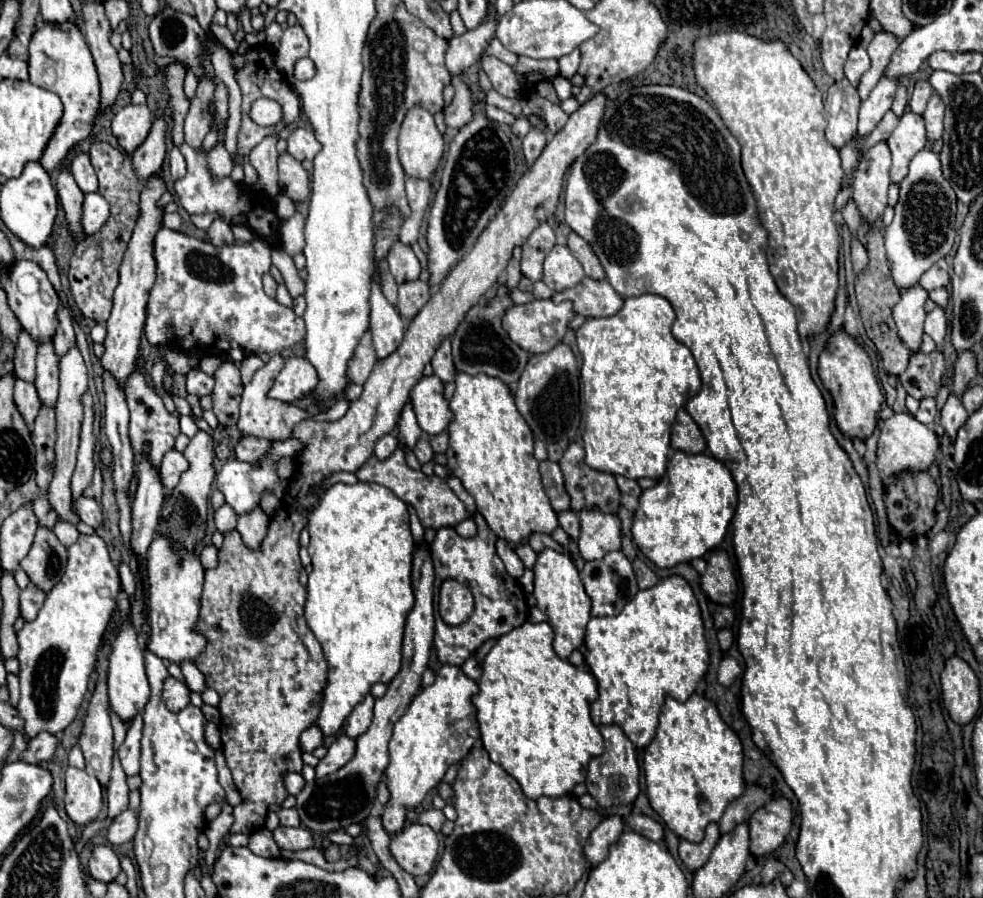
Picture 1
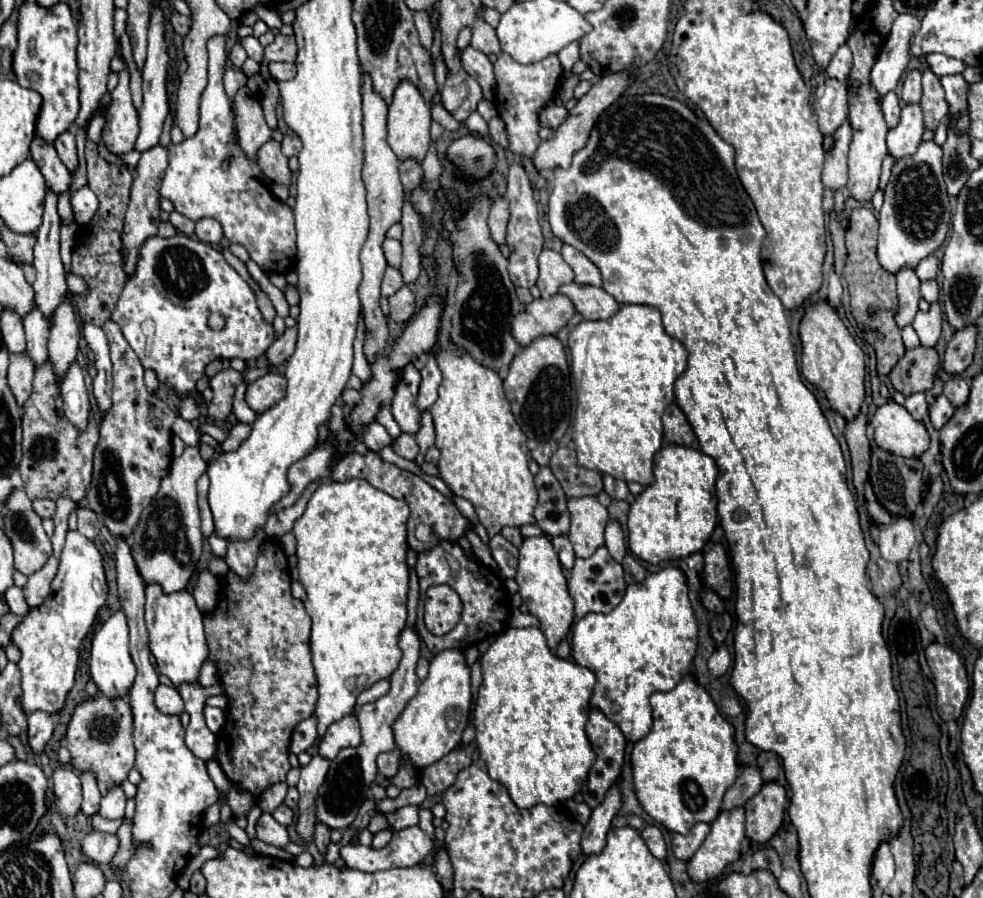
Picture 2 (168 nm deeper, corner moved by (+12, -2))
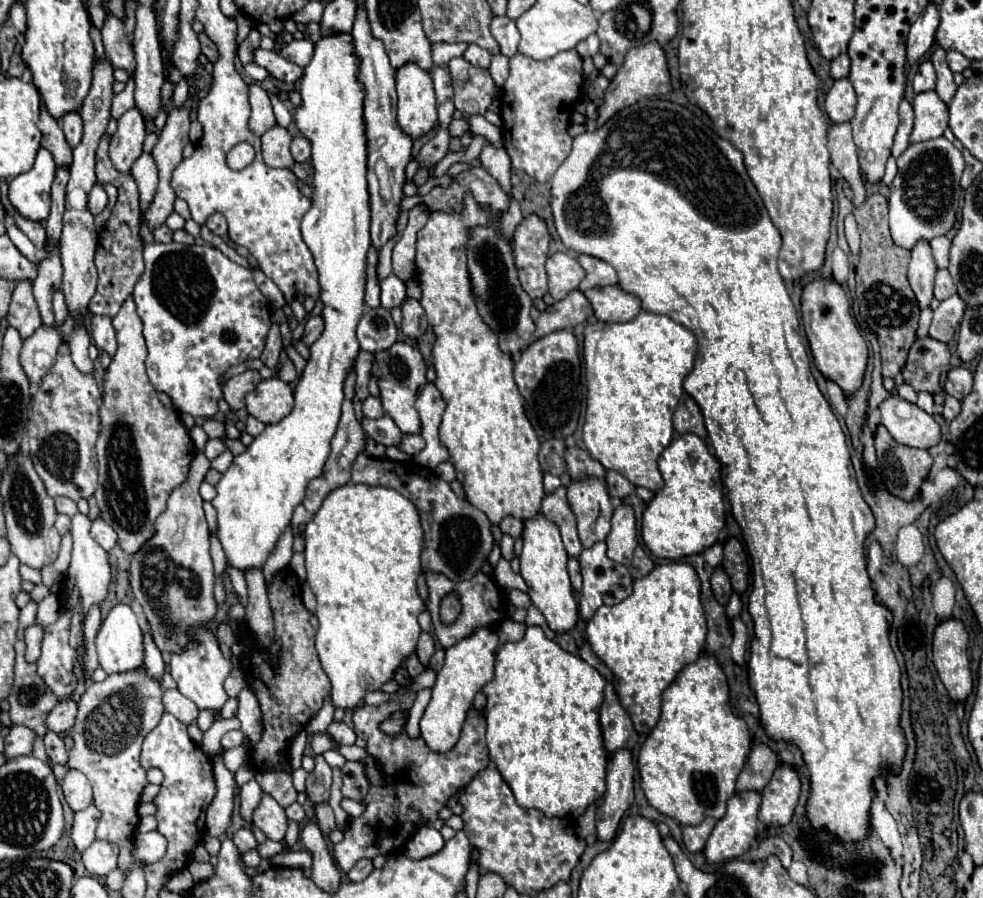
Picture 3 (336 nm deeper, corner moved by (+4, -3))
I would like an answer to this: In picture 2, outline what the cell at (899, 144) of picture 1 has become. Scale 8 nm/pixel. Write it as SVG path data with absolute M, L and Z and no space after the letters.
M919 104L903 106L899 124L895 128L891 128L887 134L889 154L895 158L913 154L923 138L923 132L925 132L925 122L923 122L921 106Z

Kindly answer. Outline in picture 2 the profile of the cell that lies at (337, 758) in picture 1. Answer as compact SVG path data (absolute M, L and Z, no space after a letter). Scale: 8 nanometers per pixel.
M319 754L311 758L307 766L301 768L301 778L297 782L299 790L299 820L297 820L297 834L305 842L307 852L313 856L313 866L323 866L325 856L317 850L313 842L313 830L315 830L315 800L321 784L325 782L325 774L329 770L329 760L321 758Z

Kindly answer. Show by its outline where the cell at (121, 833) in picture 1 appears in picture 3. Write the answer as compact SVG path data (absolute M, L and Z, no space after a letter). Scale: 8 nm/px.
M95 839L93 845L89 845L89 849L85 849L83 863L91 875L103 877L117 867L117 855L119 855L117 845Z

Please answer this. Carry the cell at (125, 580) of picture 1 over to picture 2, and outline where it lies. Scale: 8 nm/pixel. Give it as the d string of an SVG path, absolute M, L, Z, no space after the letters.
M115 612L111 614L103 626L95 632L93 642L91 642L91 678L95 680L97 688L109 696L109 698L119 698L123 694L129 692L131 684L133 684L133 676L135 676L135 664L131 660L129 654L129 626L127 626L127 618L123 612Z

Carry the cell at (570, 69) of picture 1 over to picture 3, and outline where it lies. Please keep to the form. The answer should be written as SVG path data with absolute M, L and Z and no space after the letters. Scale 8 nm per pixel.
M589 35L585 41L581 41L577 47L577 53L581 59L587 59L587 57L593 57L597 51L599 51L599 39L597 35Z

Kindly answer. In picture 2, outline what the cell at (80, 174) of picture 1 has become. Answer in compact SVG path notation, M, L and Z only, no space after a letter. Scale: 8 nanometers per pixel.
M71 130L59 134L53 142L59 158L63 160L63 164L67 166L69 172L73 172L77 168L77 148L75 148L75 134Z

